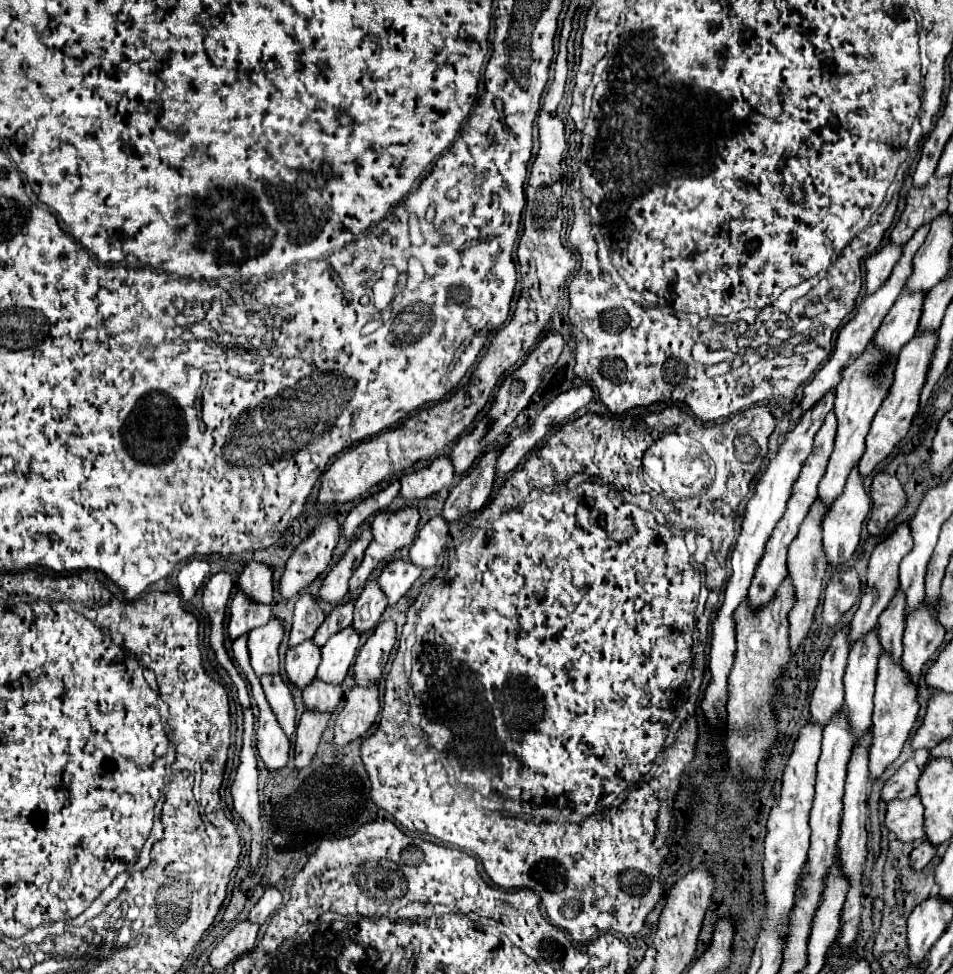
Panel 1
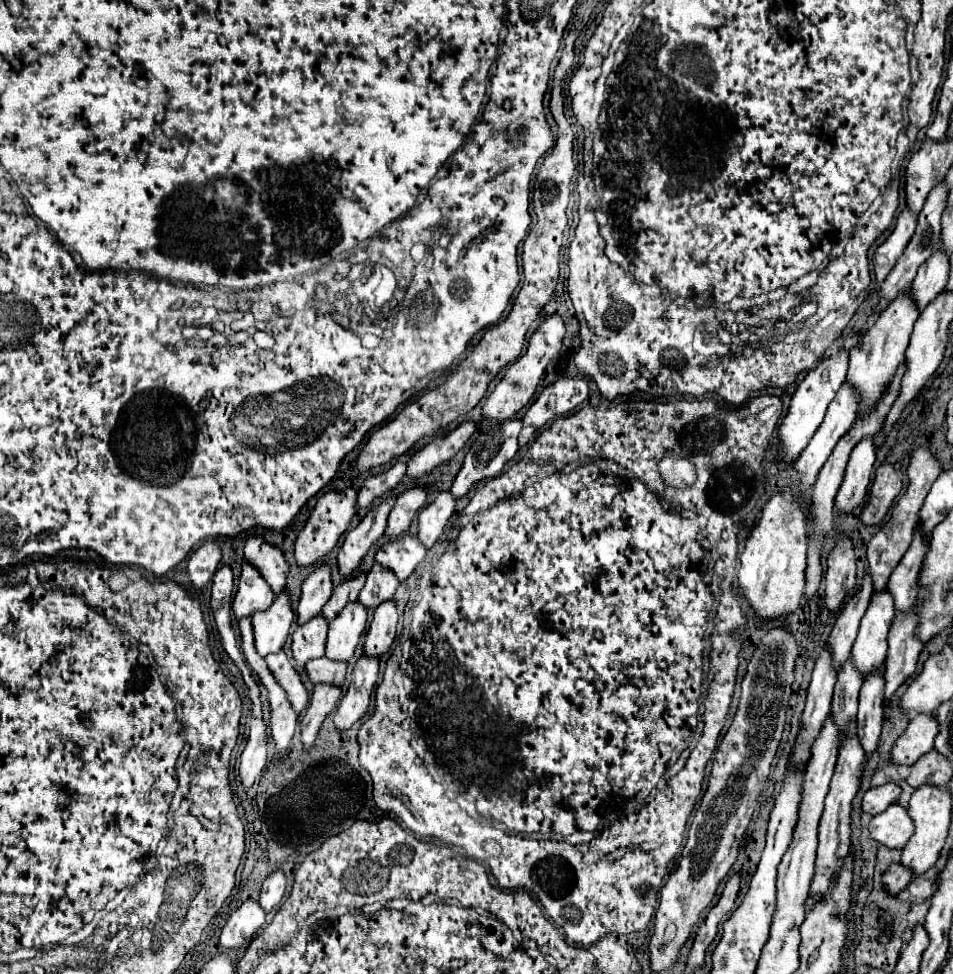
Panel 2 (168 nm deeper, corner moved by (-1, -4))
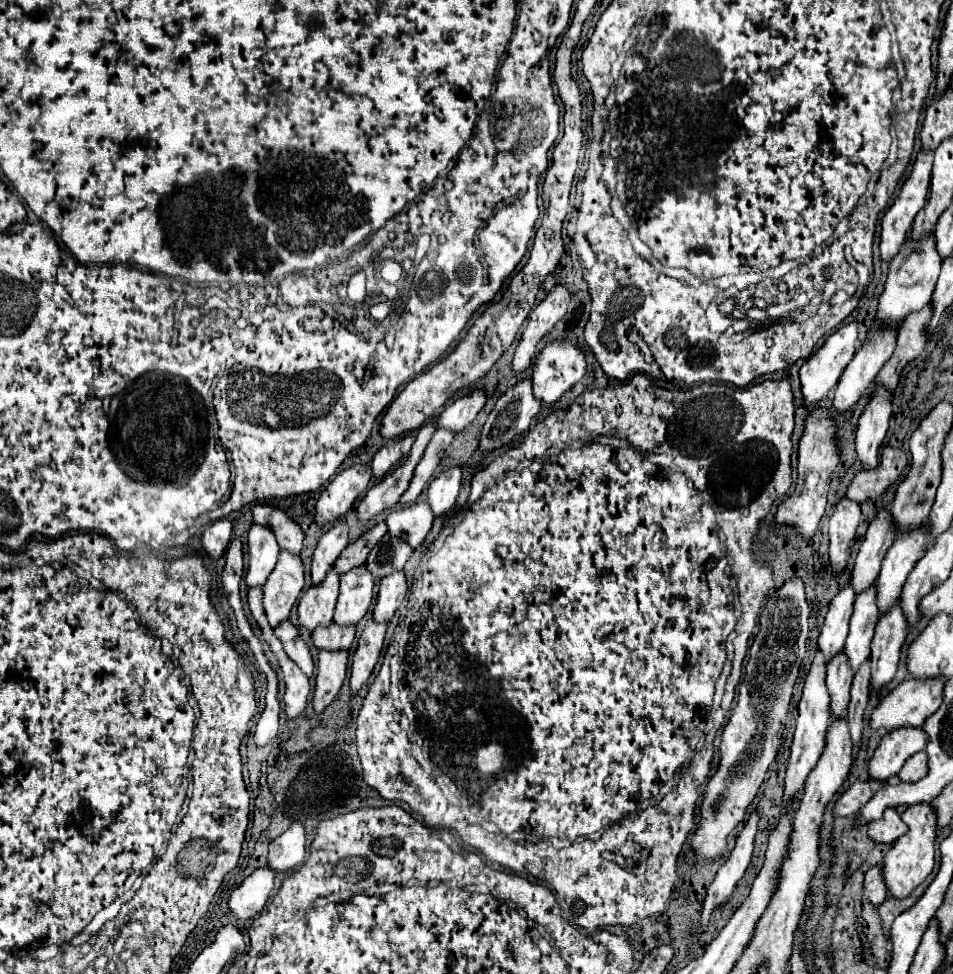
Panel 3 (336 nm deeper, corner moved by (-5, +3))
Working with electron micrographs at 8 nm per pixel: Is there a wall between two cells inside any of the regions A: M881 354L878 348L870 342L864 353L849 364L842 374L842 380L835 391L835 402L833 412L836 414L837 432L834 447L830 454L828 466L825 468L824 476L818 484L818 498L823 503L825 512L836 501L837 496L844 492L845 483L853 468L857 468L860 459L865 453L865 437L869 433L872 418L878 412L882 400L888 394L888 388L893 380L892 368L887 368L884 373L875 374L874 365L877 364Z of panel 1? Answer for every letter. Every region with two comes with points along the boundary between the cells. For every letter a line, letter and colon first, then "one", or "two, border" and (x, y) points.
A: one

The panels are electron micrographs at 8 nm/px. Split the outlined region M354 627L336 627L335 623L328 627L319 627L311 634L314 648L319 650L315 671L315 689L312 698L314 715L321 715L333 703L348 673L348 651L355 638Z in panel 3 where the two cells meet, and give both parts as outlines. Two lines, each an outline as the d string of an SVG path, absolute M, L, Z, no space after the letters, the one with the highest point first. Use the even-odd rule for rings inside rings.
M335 623L328 627L319 627L311 634L314 648L327 652L348 652L355 638L354 627L336 627Z
M319 651L312 698L314 715L321 715L333 703L348 673L348 652Z

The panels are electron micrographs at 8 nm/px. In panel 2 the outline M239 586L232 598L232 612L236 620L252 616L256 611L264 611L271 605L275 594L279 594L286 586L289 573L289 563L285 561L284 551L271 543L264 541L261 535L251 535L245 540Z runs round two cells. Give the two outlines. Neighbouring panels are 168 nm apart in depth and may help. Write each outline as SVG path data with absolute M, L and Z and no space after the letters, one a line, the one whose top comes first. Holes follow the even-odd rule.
M258 534L251 535L244 541L244 560L252 563L260 571L262 578L269 583L274 594L279 594L286 586L289 573L289 563L285 561L284 551L264 541Z
M242 562L239 586L232 598L232 612L237 621L256 614L256 611L264 611L275 597L260 571L252 563Z

